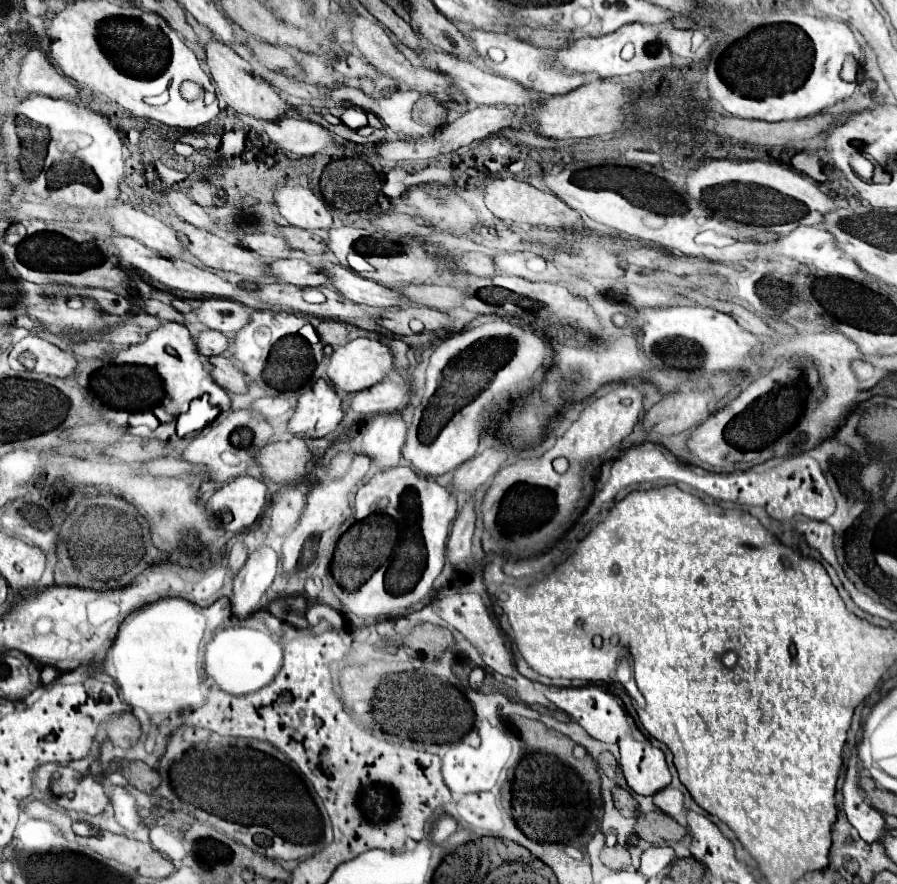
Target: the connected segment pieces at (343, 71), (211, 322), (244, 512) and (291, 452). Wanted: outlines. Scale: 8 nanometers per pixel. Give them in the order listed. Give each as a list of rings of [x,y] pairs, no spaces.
[[[346,55],[340,57],[340,61],[334,63],[334,71],[342,77],[350,77],[350,79],[362,79],[362,77],[370,77],[370,79],[378,79],[378,73],[374,71],[372,65],[364,63],[362,57],[358,55]]]
[[[202,299],[202,301],[188,301],[194,307],[194,313],[198,315],[200,323],[208,329],[220,331],[228,337],[234,337],[248,321],[254,309],[232,301],[232,299]]]
[[[236,477],[236,481],[226,483],[224,487],[220,487],[210,499],[208,499],[208,511],[228,511],[232,513],[232,521],[228,523],[230,531],[244,531],[250,525],[256,523],[256,519],[262,515],[264,507],[268,503],[268,487],[264,481],[254,479],[254,477]]]
[[[294,437],[286,443],[266,445],[258,457],[264,475],[274,483],[302,481],[308,475],[312,461],[314,453],[302,437]]]

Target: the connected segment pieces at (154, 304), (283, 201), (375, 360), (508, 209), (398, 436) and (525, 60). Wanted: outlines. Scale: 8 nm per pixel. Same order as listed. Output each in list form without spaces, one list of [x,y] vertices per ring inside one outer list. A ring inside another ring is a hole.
[[[150,301],[150,309],[148,309],[150,315],[156,315],[164,321],[178,321],[178,323],[184,323],[182,319],[182,313],[178,313],[172,305],[164,305],[160,301]]]
[[[282,185],[274,191],[274,205],[278,213],[294,227],[322,229],[322,219],[332,219],[326,203],[302,185]]]
[[[354,339],[332,353],[330,365],[328,365],[328,377],[336,387],[340,387],[346,393],[352,393],[352,391],[368,389],[378,381],[382,381],[390,373],[392,365],[394,365],[394,359],[388,345],[374,339]]]
[[[494,177],[494,179],[490,179],[486,183],[484,197],[486,197],[488,209],[504,221],[516,221],[516,223],[528,223],[528,225],[546,225],[548,229],[562,229],[562,227],[580,225],[578,215],[566,203],[562,203],[558,197],[554,197],[550,193],[544,193],[544,191],[540,191],[540,189],[536,189],[536,187],[532,187],[524,181],[512,179],[512,177],[506,177],[506,179]]]
[[[402,413],[390,415],[374,415],[366,427],[358,453],[372,457],[372,465],[376,469],[390,469],[398,465],[402,457],[406,437],[406,421]]]
[[[472,29],[470,31],[470,39],[472,39],[478,55],[486,61],[486,65],[490,69],[502,71],[504,77],[512,77],[514,81],[520,81],[520,85],[528,85],[528,89],[536,89],[536,93],[542,93],[542,95],[564,95],[564,93],[570,93],[570,91],[578,89],[586,81],[586,75],[566,73],[564,69],[556,67],[552,63],[552,53],[542,51],[542,49],[534,47],[532,43],[522,41],[522,39],[516,39],[512,35],[506,35],[506,33],[504,35],[502,33],[484,33],[484,31]],[[492,47],[498,47],[498,49],[502,49],[506,53],[506,59],[502,63],[494,63],[488,57],[488,49],[492,49]]]

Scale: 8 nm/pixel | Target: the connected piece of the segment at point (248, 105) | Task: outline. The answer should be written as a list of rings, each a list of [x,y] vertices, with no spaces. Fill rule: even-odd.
[[[210,37],[208,43],[206,43],[206,61],[208,61],[208,67],[210,67],[212,79],[218,85],[220,95],[236,113],[256,117],[256,119],[264,119],[264,121],[276,121],[276,119],[282,119],[288,113],[290,105],[280,97],[280,93],[272,85],[268,85],[260,75],[256,75],[252,65],[248,61],[244,61],[228,45],[216,43],[216,39]]]

